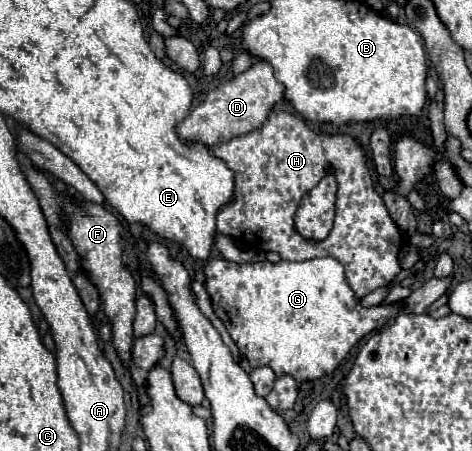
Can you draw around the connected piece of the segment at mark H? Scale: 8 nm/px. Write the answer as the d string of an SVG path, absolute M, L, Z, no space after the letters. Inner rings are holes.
M273 110L263 126L259 126L257 130L253 130L245 136L239 136L225 144L215 146L211 150L211 154L215 158L223 160L227 164L227 168L235 174L233 198L217 214L217 232L221 232L233 240L235 240L235 234L239 234L239 238L243 238L249 246L255 244L255 248L259 248L259 250L277 252L283 260L311 260L311 258L321 258L321 256L333 256L335 260L339 260L345 266L347 282L353 288L355 296L359 296L359 298L367 296L375 288L387 286L401 272L399 262L397 262L397 254L399 254L399 248L403 242L401 232L395 226L395 222L391 220L389 212L385 210L381 196L375 192L373 178L371 178L367 162L365 162L365 154L351 136L345 136L345 134L321 136L321 134L315 134L313 130L309 130L301 116L285 112L285 110ZM329 166L333 168L333 172L337 176L337 184L339 184L339 188L337 188L337 220L335 220L331 234L327 236L327 240L305 242L293 226L293 216L295 216L297 204L303 198L303 194L309 192L311 188L315 188L315 184L323 178L323 174Z

